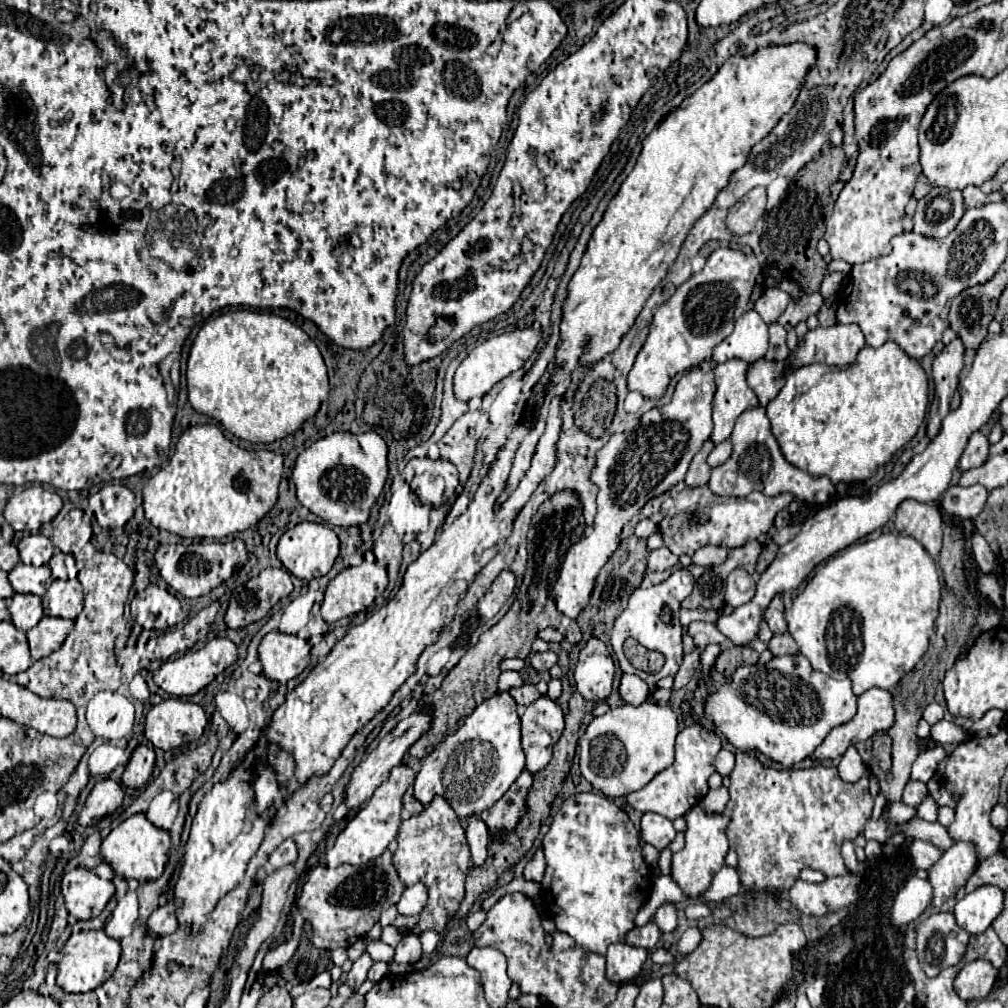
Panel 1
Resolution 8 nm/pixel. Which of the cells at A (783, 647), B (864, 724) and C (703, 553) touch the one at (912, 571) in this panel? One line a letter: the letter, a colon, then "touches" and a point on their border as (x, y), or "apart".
A: touches (794, 640)
B: touches (874, 687)
C: apart

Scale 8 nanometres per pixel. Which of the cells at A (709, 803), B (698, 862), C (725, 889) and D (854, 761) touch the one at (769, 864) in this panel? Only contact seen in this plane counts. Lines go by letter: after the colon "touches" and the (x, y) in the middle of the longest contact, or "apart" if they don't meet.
A: touches (727, 801)
B: touches (726, 828)
C: touches (738, 877)
D: touches (850, 781)

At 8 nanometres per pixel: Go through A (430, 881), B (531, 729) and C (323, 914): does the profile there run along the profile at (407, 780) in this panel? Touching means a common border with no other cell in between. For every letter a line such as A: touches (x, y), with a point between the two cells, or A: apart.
A: touches (397, 830)
B: apart
C: touches (354, 865)

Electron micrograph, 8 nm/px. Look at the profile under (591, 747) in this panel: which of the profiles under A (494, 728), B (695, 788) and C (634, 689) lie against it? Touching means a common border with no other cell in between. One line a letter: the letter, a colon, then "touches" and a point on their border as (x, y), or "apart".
A: apart
B: touches (663, 769)
C: touches (636, 705)

